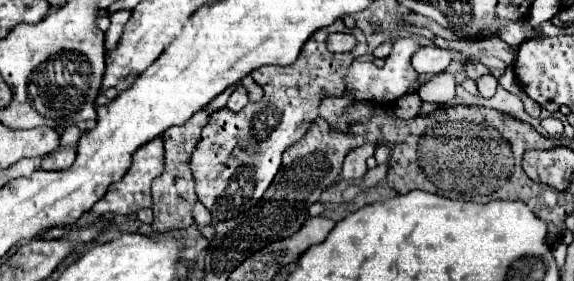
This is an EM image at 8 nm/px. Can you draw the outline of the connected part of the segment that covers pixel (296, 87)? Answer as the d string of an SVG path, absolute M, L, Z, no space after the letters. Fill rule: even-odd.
M338 18L334 24L316 30L308 38L294 64L260 66L252 72L252 78L264 88L262 102L250 102L240 112L225 107L212 114L192 154L192 174L196 176L196 194L214 220L230 220L252 208L264 196L280 170L282 152L296 144L318 118L318 104L324 96L340 96L344 92L342 78L352 60L362 54L366 54L364 34L358 28L348 30ZM330 32L348 32L356 36L356 48L344 54L330 52L324 44Z

